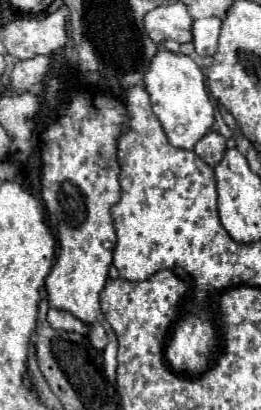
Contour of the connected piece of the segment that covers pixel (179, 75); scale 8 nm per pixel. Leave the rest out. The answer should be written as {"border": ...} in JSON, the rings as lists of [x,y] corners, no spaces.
{"border":[[[160,48],[154,54],[154,60],[150,60],[150,68],[144,76],[144,88],[150,94],[152,110],[162,122],[162,128],[172,146],[192,150],[194,144],[212,130],[214,106],[204,86],[204,74],[190,56],[174,54],[166,48]]]}

